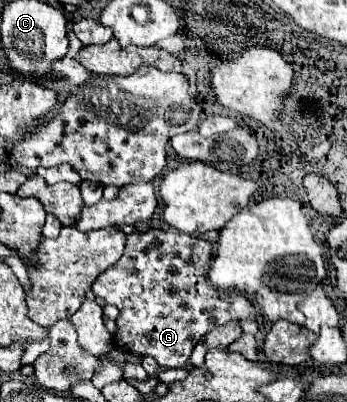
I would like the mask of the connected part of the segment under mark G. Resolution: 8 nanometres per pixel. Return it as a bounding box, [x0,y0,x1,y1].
[94,229,256,369]

